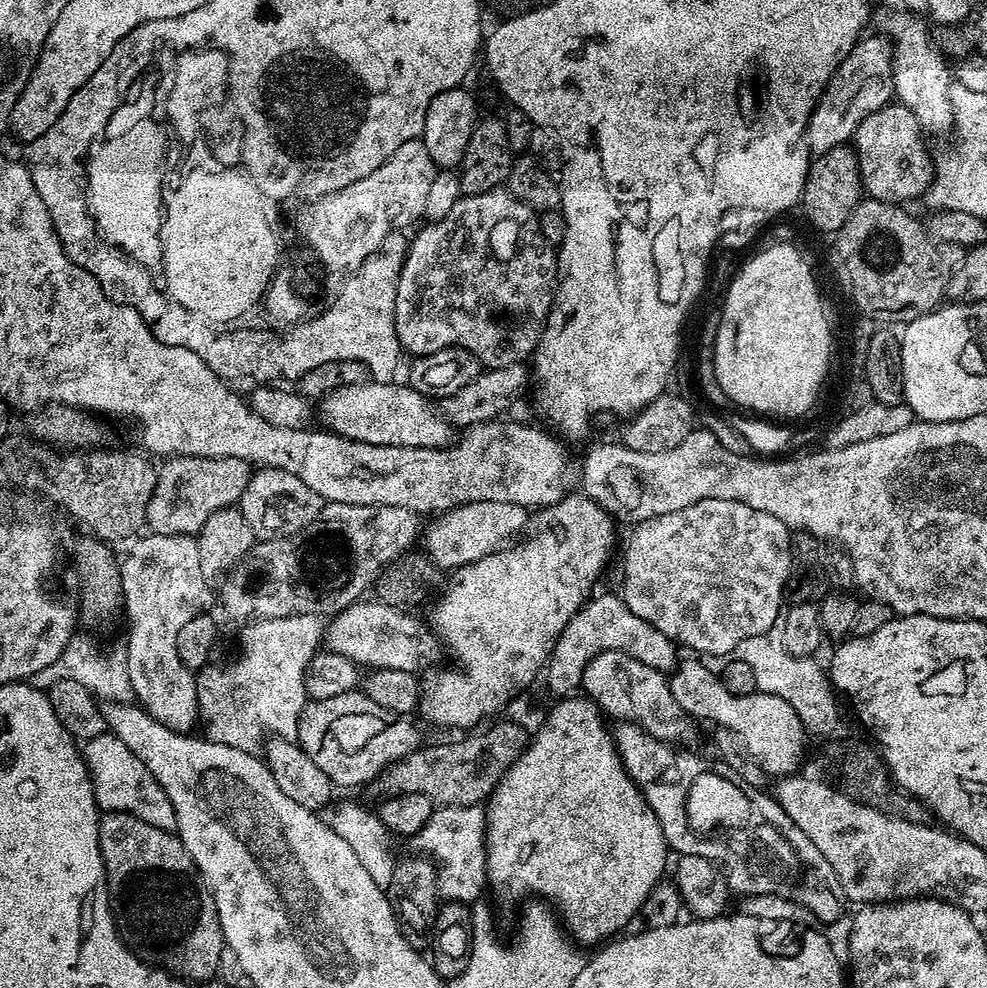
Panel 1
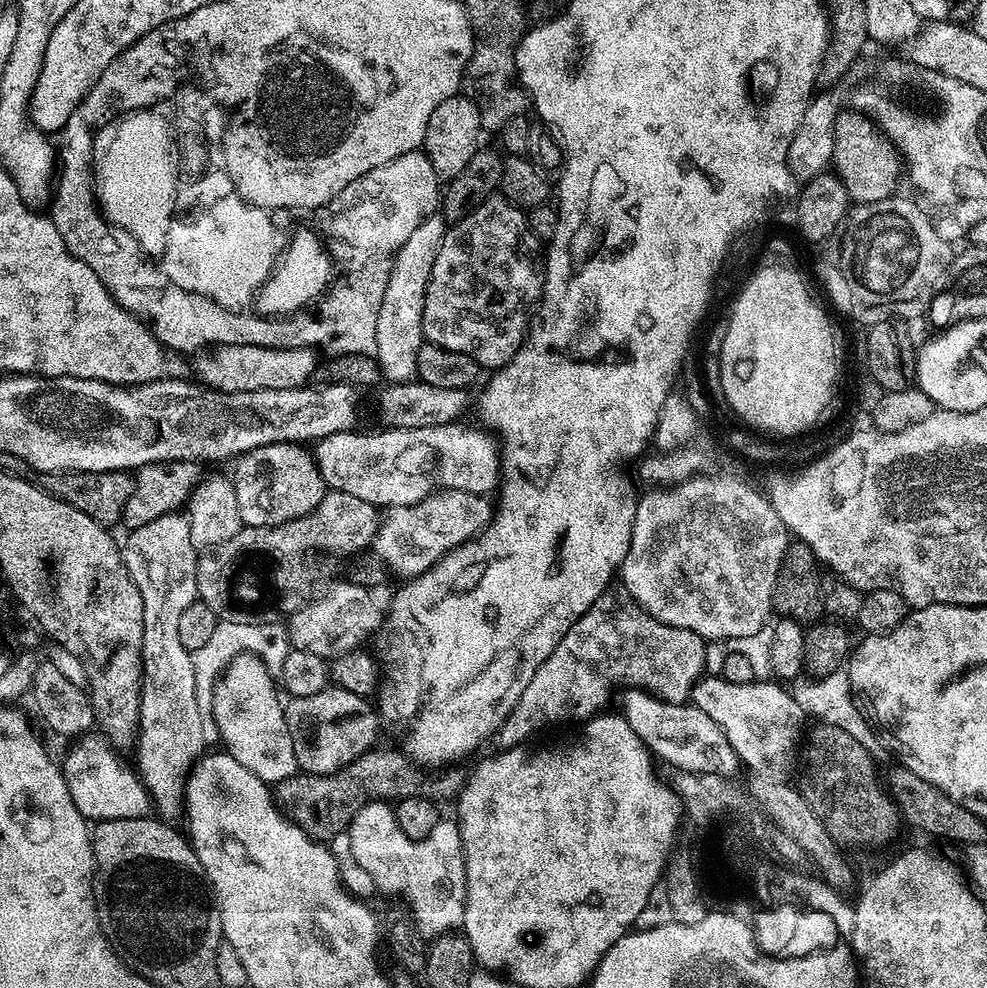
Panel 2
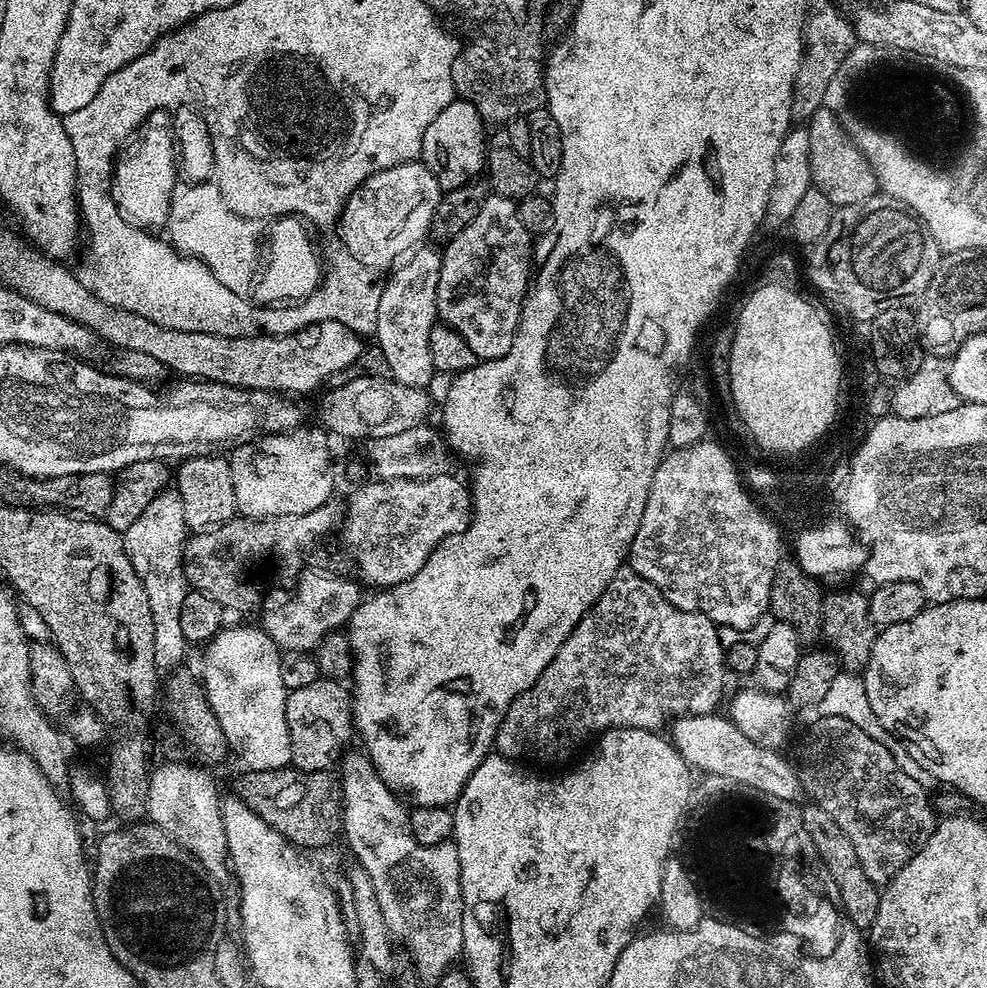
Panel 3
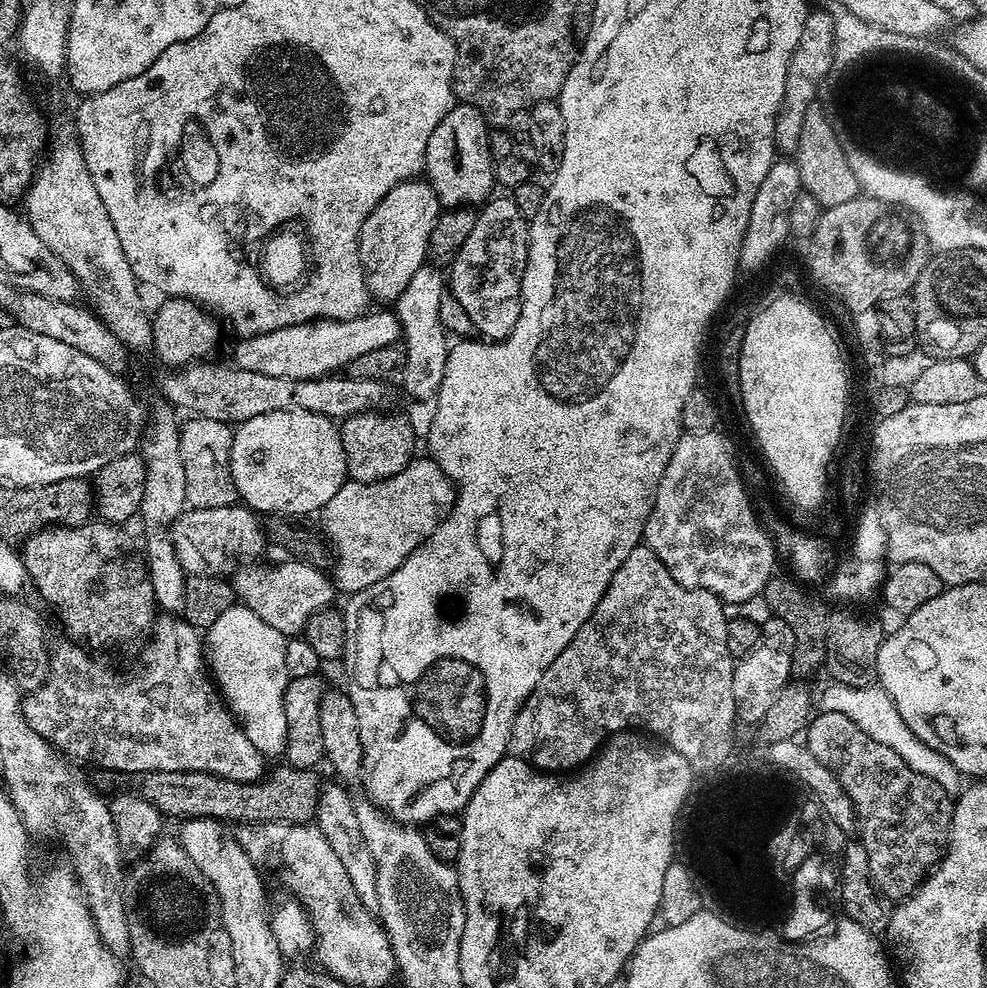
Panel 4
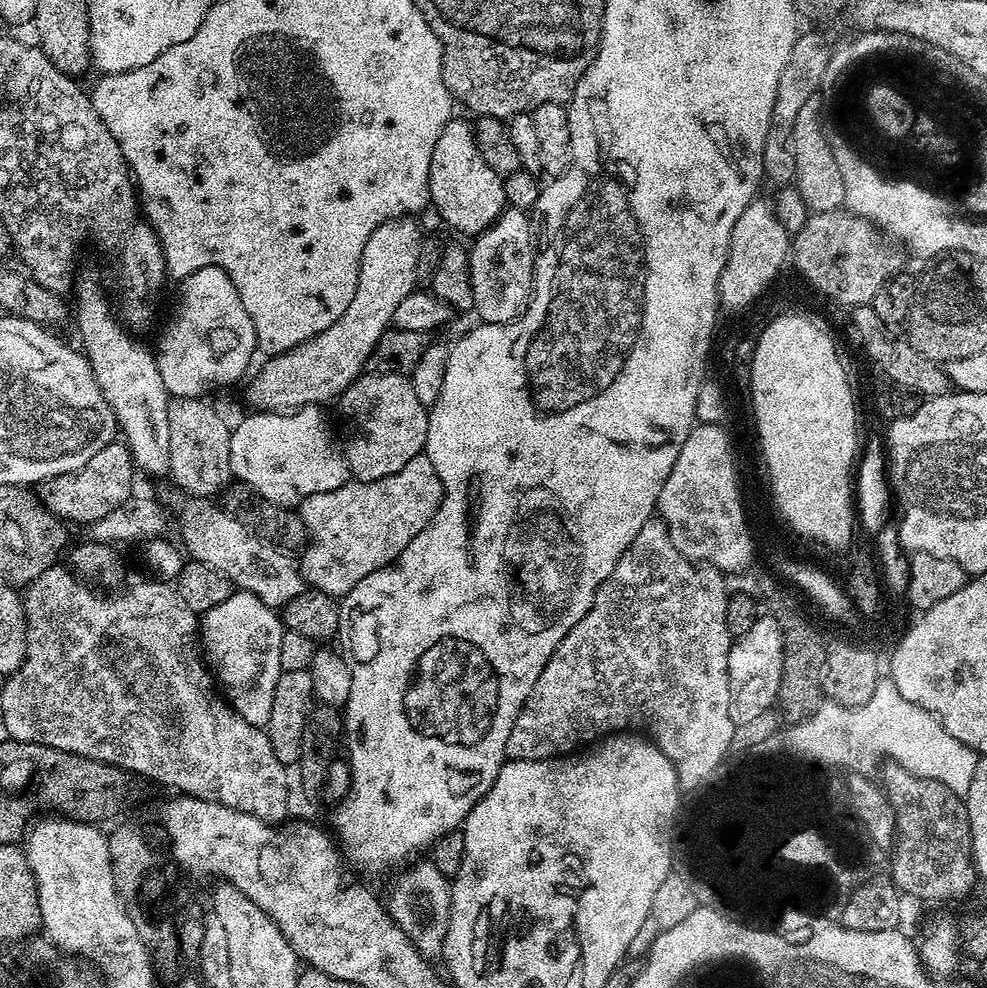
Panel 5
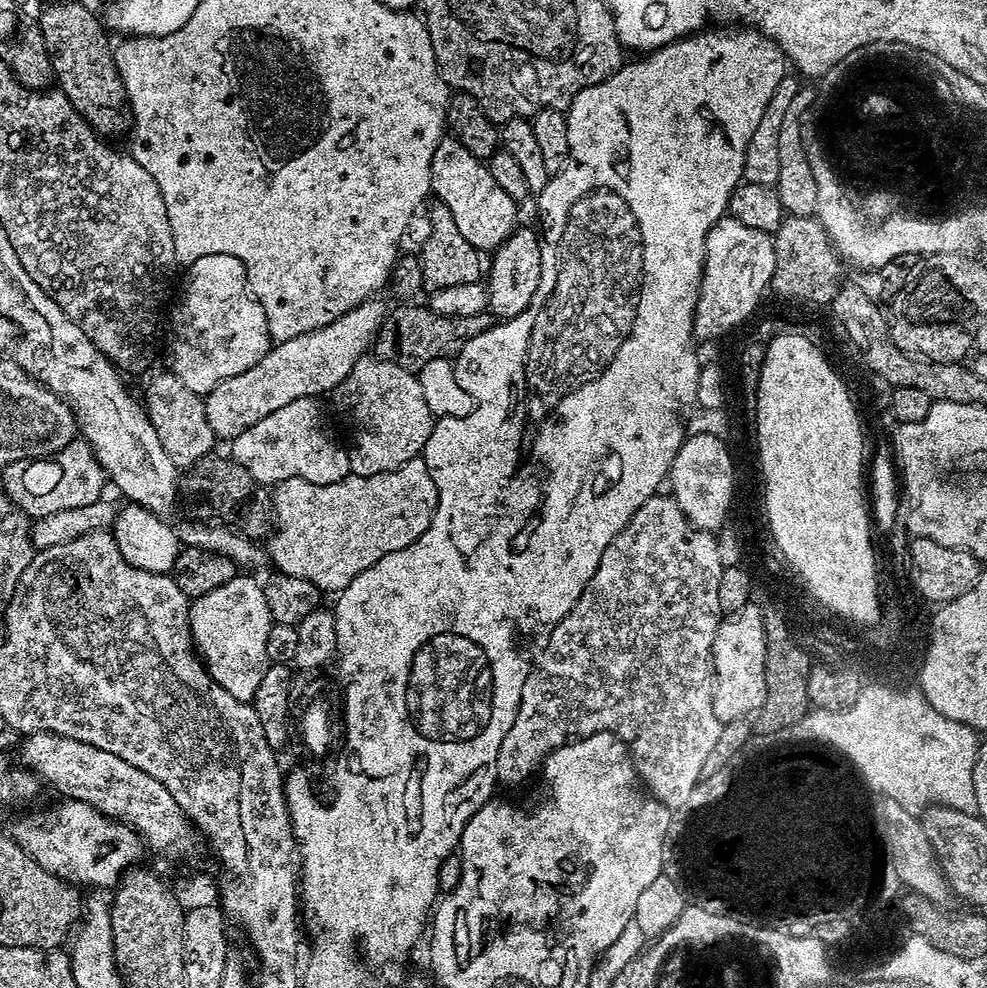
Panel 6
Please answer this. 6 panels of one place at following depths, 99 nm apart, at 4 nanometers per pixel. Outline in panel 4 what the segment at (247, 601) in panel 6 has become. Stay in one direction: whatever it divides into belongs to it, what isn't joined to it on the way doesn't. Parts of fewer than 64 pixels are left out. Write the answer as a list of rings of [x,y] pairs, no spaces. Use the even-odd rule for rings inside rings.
[[[233,604],[230,610],[226,610],[217,622],[212,623],[206,630],[204,641],[209,671],[229,712],[235,716],[250,742],[257,746],[265,757],[279,757],[283,753],[287,741],[284,698],[285,688],[290,679],[286,674],[285,646],[288,638],[274,629],[274,626],[267,625],[262,618],[258,617],[258,614],[254,614],[248,607]]]

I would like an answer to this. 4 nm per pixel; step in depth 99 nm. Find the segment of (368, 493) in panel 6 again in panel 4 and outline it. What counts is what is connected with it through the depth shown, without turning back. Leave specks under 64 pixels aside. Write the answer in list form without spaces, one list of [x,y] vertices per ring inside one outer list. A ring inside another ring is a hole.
[[[414,458],[401,472],[382,482],[363,484],[357,480],[348,480],[322,509],[322,528],[334,549],[335,587],[341,593],[351,594],[366,590],[366,586],[374,586],[374,582],[382,582],[386,574],[398,570],[409,554],[448,517],[455,500],[456,488],[431,458]]]

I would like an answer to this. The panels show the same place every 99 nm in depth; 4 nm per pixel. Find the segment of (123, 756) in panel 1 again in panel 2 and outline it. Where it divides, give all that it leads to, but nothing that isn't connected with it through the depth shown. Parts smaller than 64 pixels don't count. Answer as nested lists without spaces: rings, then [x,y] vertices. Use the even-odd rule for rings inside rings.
[[[93,730],[77,739],[76,744],[62,760],[64,777],[74,798],[74,804],[89,822],[117,820],[118,818],[138,818],[147,816],[153,811],[152,798],[148,787],[137,771],[128,766],[121,753],[103,731]]]

